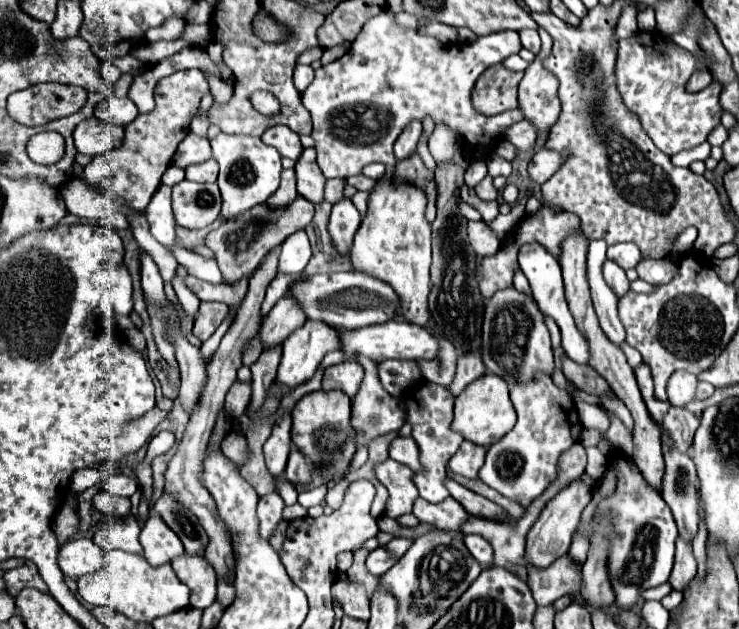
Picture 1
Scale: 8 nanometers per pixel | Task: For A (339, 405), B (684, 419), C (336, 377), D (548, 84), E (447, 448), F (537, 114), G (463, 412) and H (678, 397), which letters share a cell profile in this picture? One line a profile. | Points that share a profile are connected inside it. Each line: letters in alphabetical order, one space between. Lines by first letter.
A
B
C
D F
E
G
H

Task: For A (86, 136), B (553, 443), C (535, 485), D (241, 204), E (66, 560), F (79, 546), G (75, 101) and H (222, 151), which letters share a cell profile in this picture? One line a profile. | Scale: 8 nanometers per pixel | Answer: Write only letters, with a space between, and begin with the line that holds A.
A
B C
D H
E F
G

